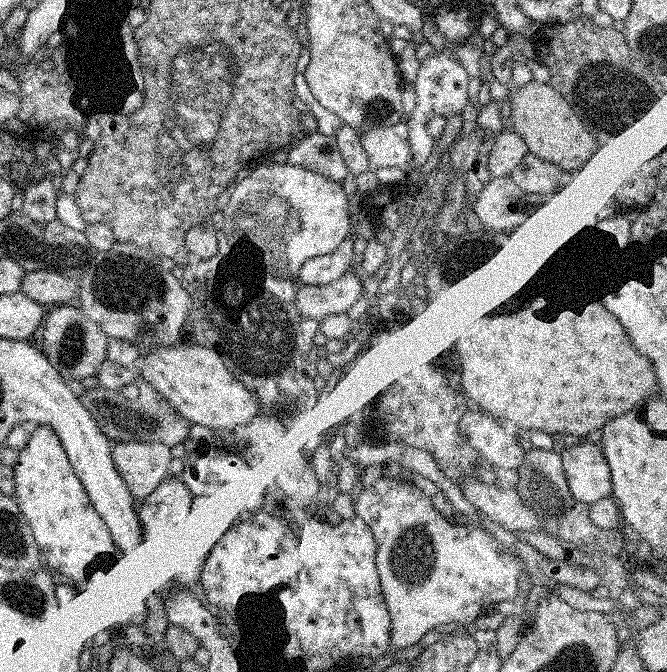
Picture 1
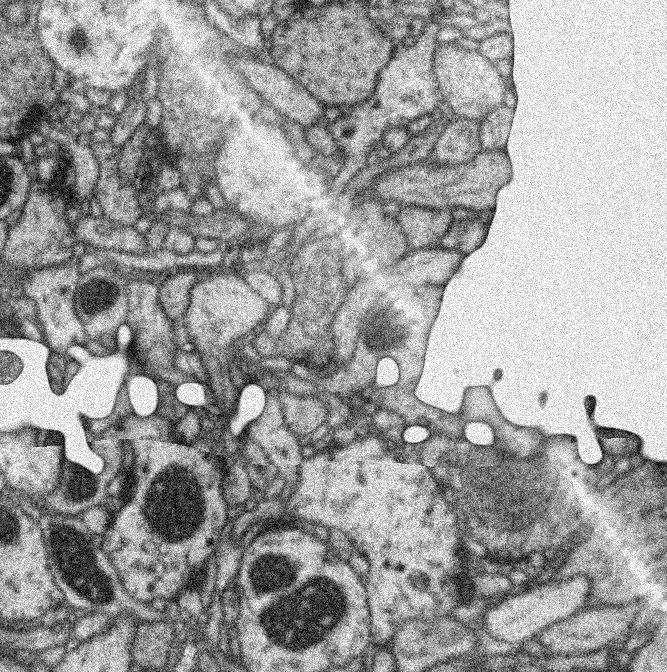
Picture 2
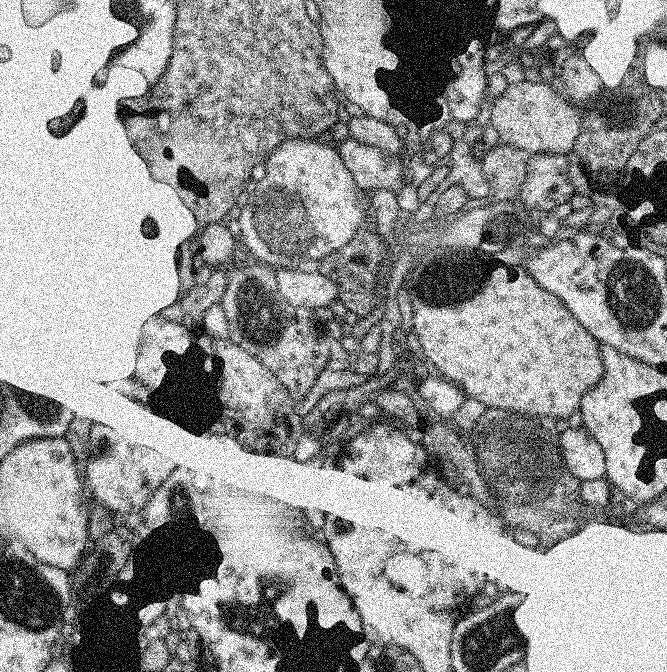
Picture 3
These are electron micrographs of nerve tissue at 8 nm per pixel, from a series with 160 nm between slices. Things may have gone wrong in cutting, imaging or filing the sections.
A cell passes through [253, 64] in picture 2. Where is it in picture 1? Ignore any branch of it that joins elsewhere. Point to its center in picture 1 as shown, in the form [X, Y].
[387, 148]

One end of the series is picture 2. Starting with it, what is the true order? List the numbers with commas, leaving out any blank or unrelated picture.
2, 3, 1

